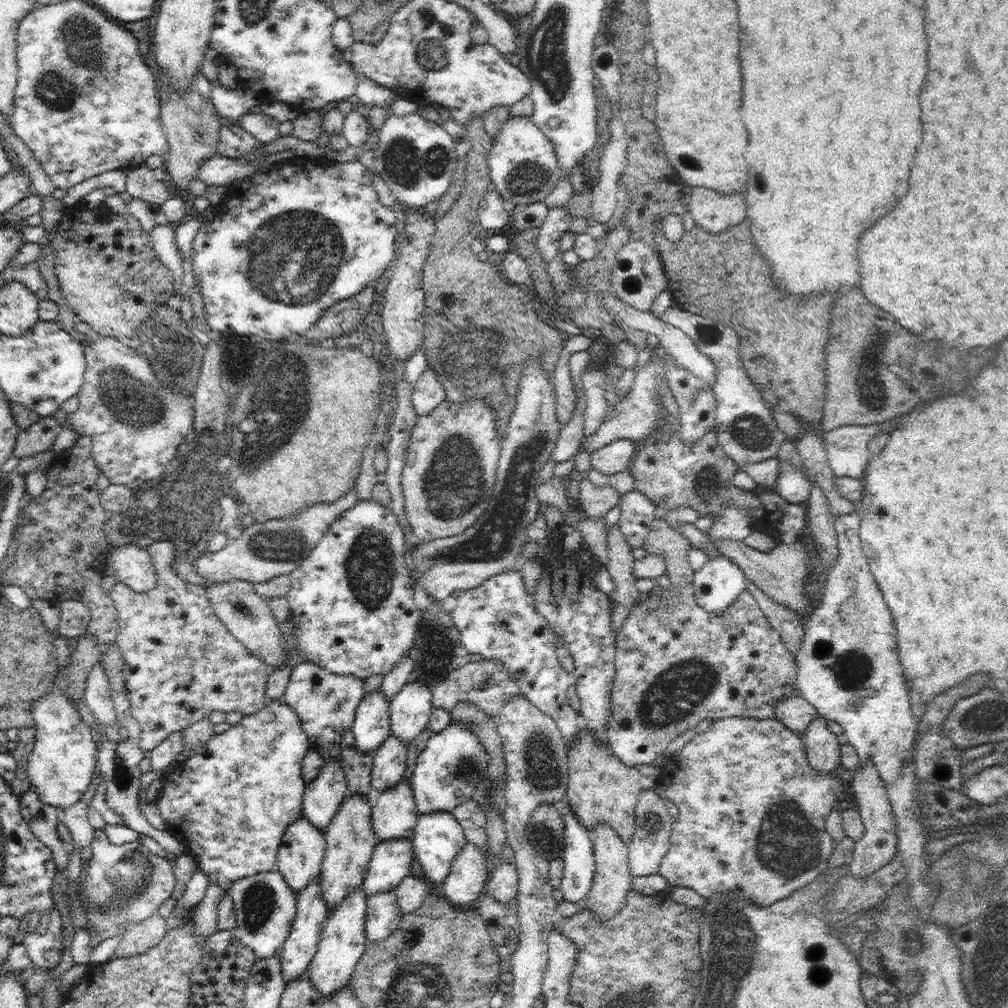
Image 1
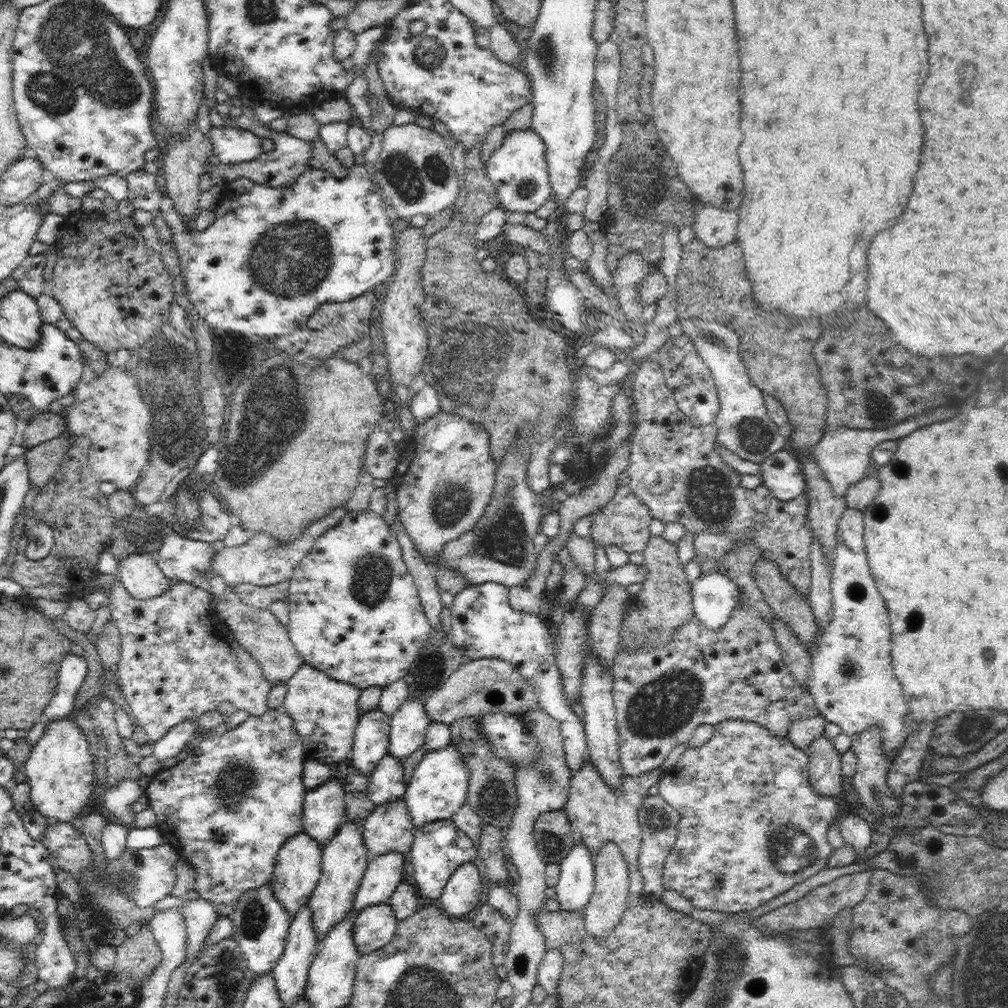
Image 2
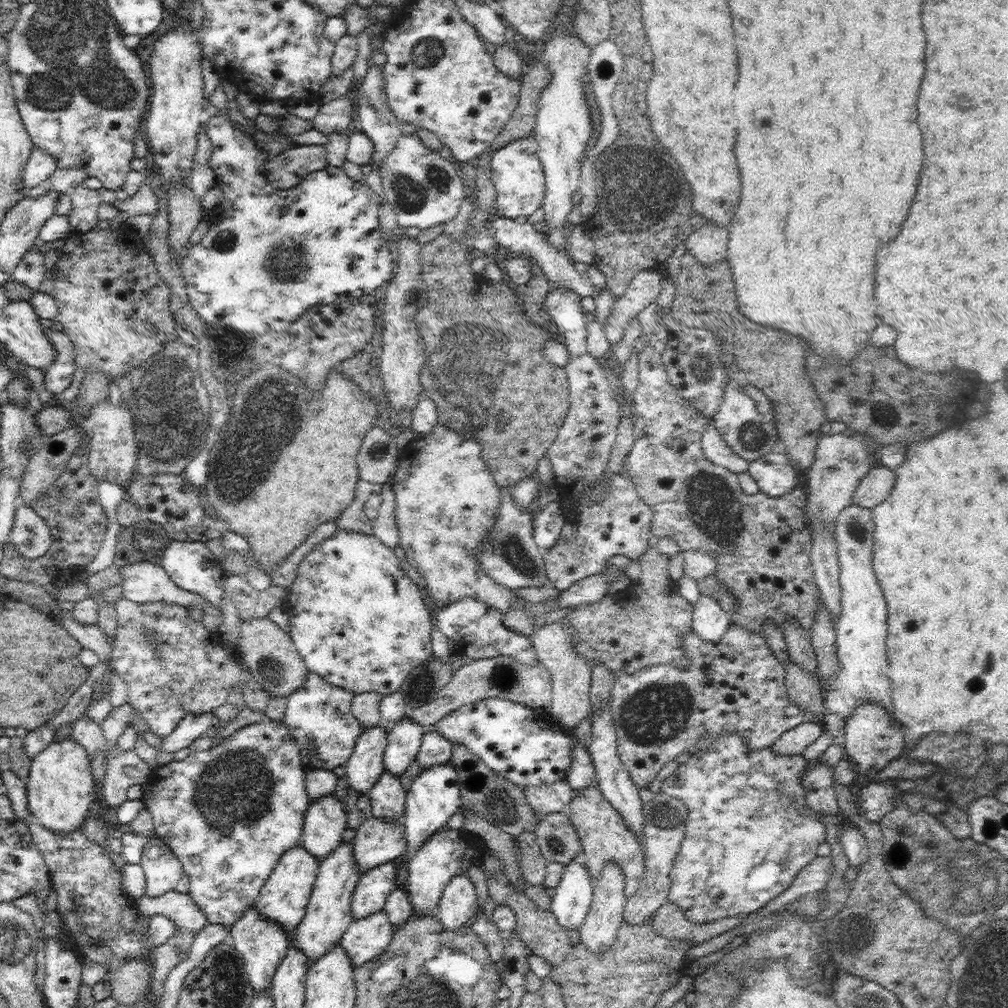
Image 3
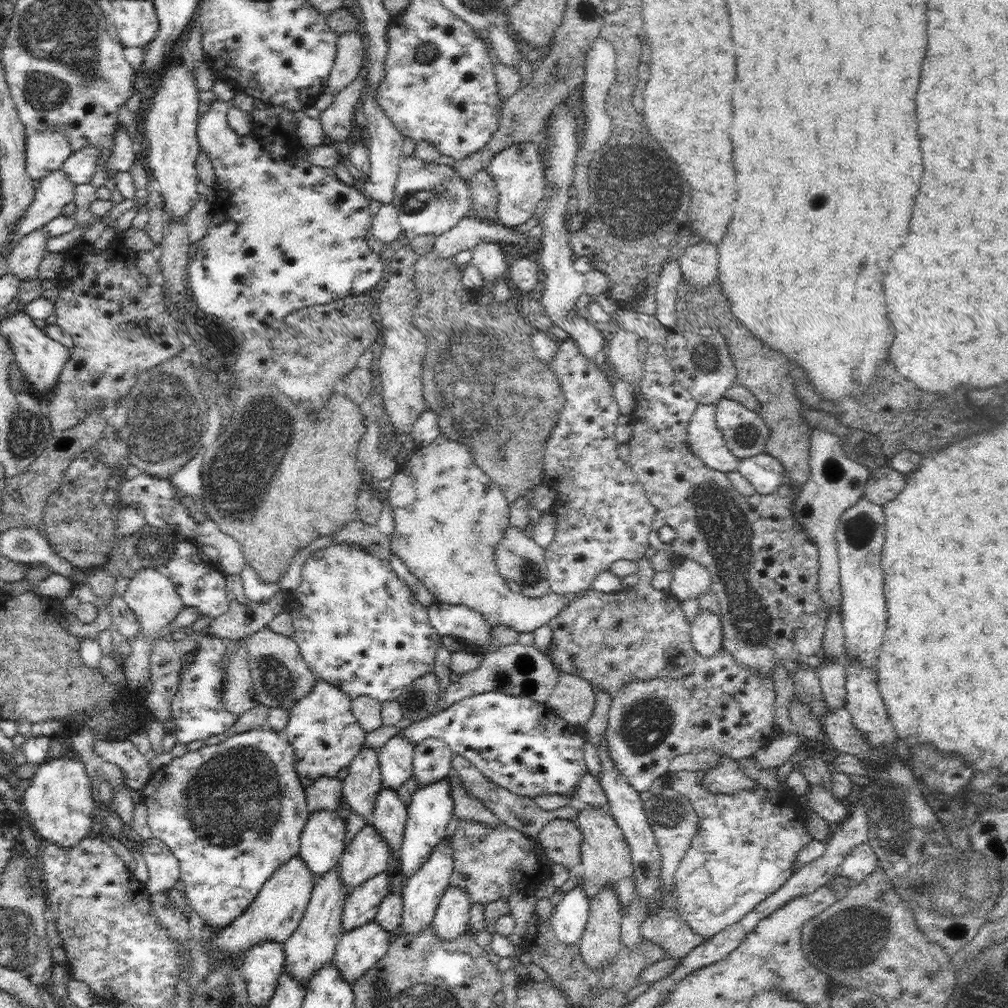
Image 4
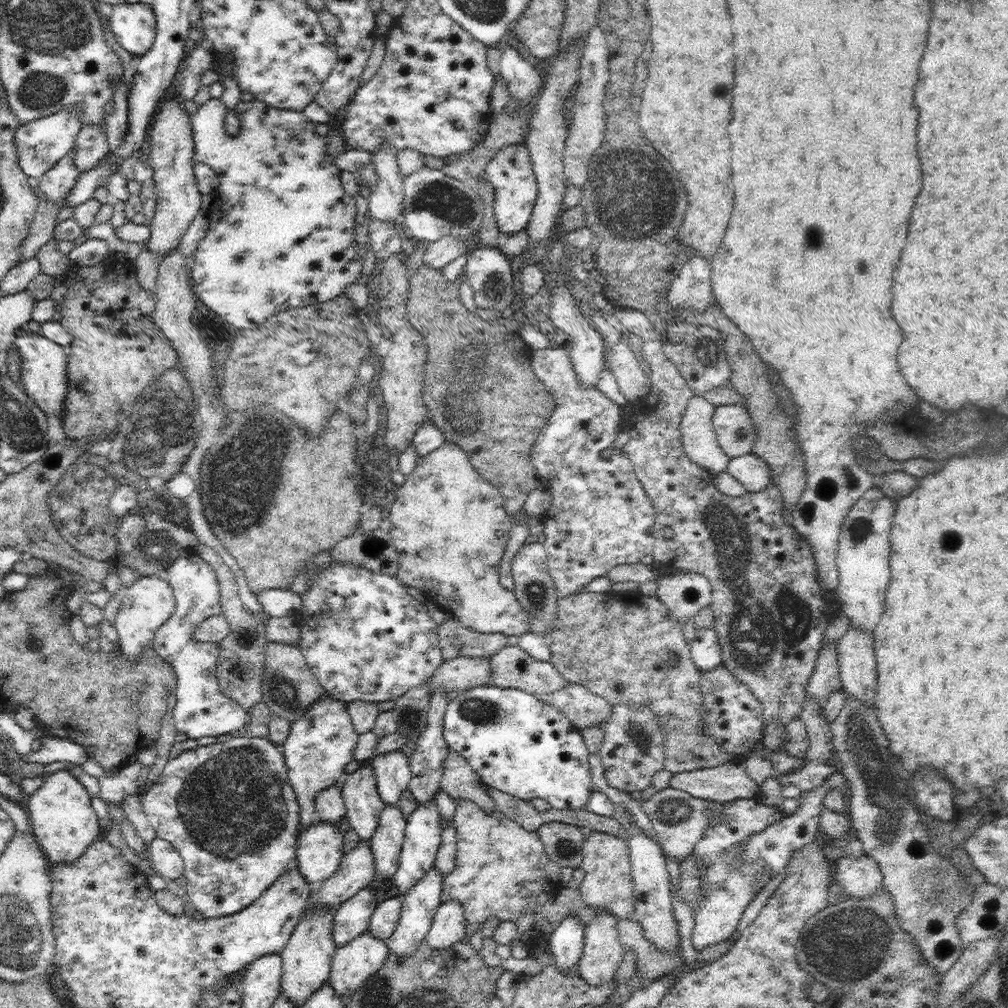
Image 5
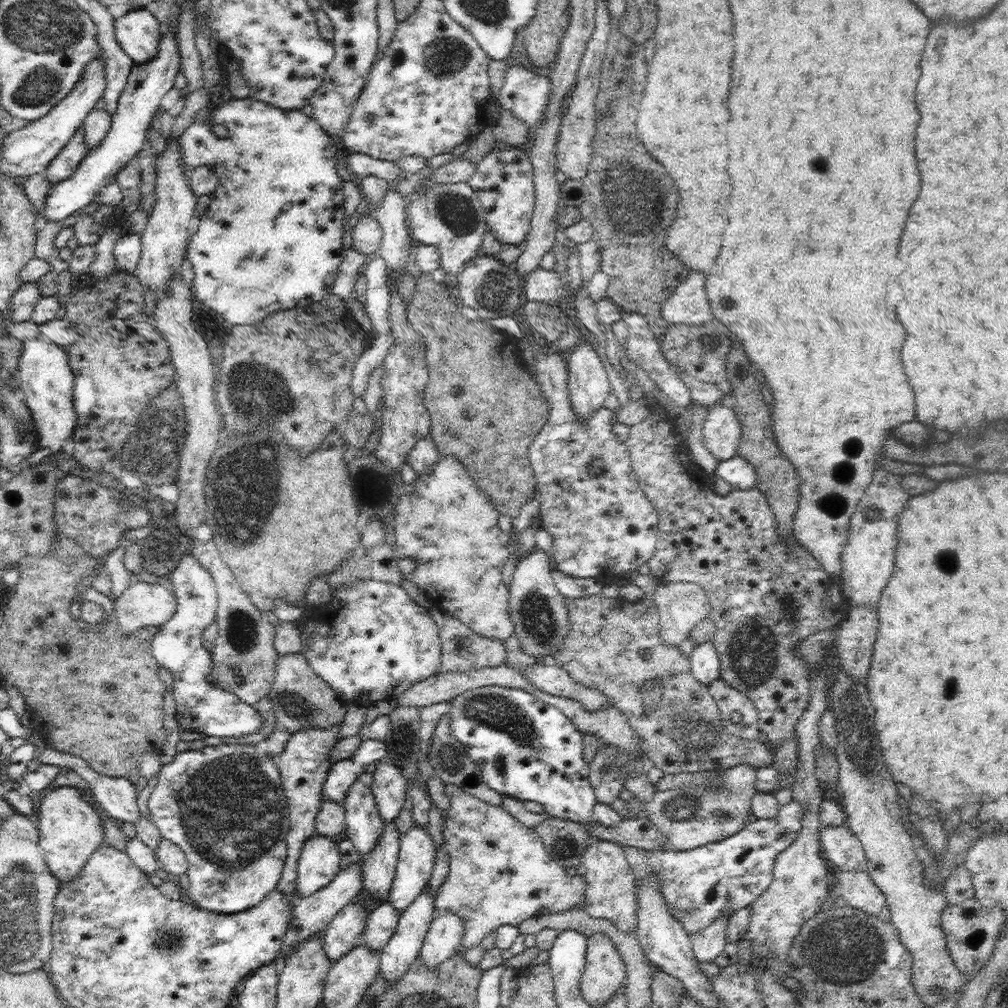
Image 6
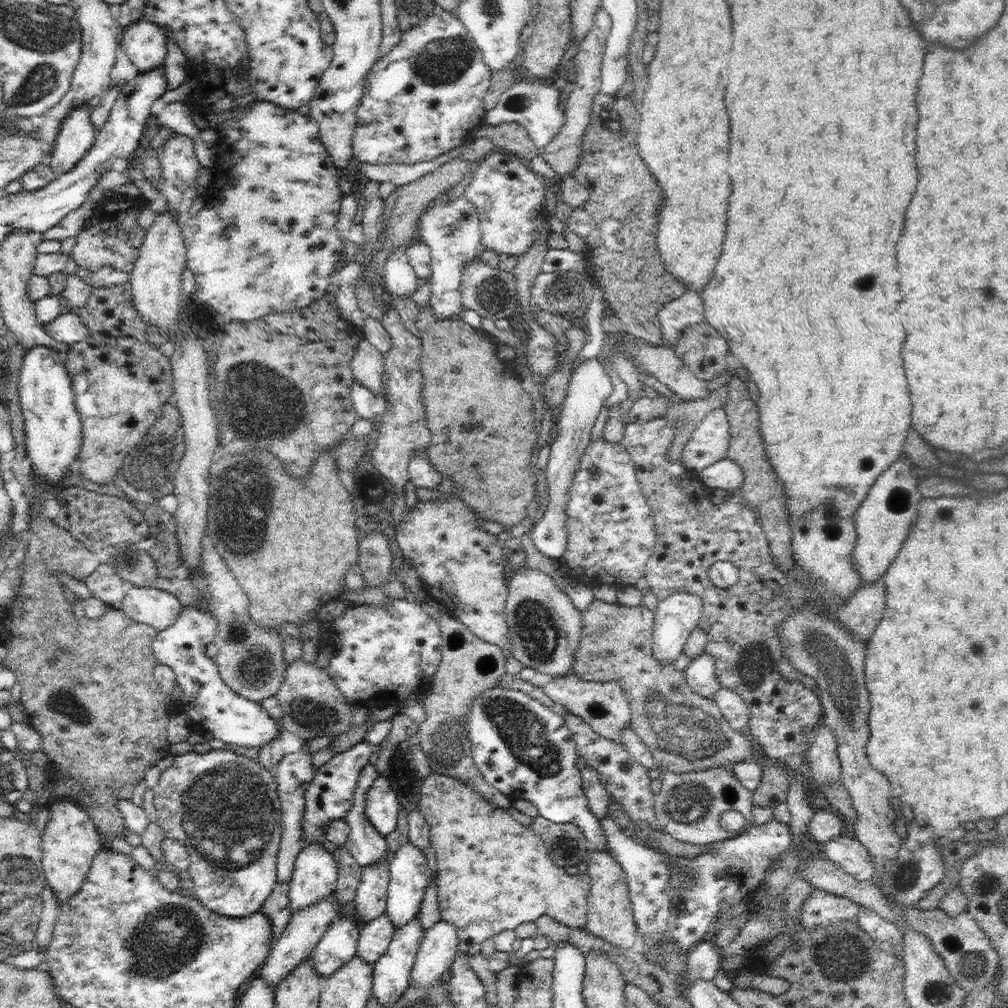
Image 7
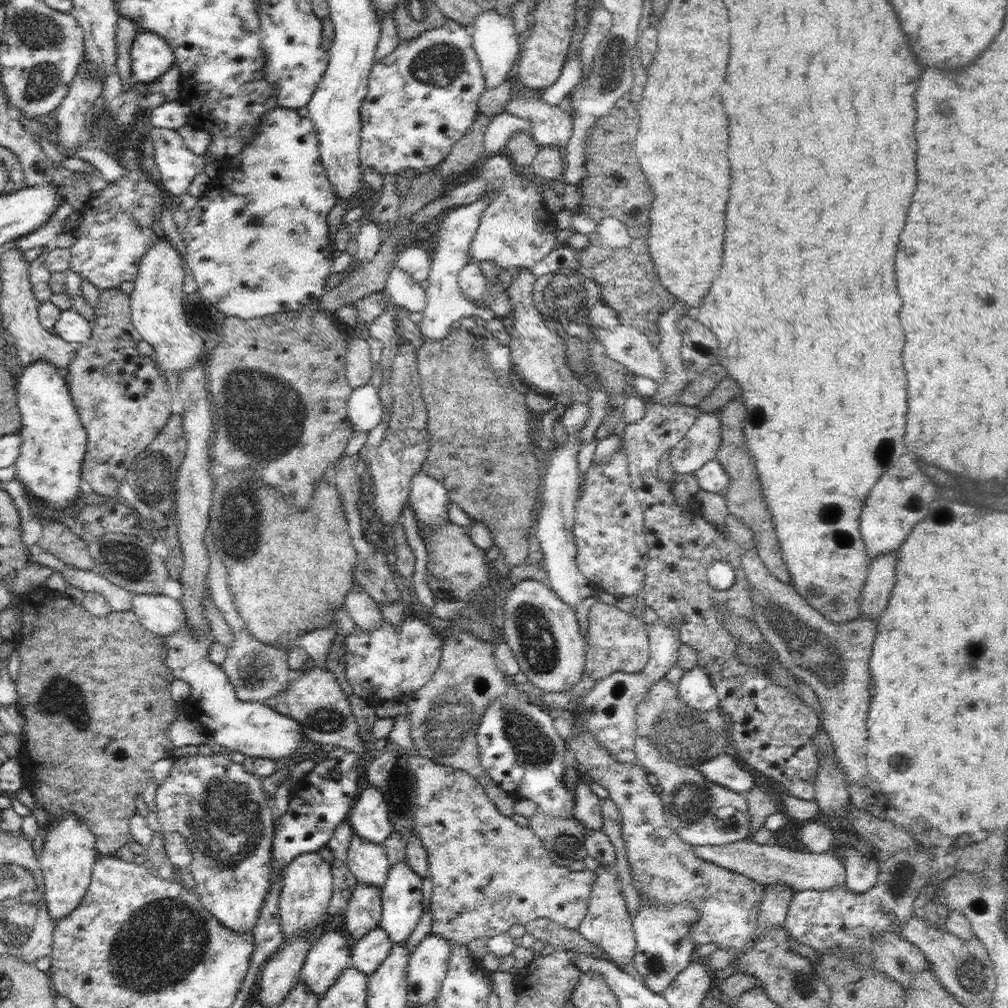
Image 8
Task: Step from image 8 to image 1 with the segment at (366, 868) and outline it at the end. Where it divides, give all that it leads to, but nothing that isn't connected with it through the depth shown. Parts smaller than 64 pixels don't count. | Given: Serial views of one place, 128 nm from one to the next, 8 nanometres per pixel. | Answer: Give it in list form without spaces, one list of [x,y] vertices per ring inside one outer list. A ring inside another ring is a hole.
[[[381,687],[362,698],[351,731],[358,751],[370,756],[388,738],[391,733],[389,701]]]

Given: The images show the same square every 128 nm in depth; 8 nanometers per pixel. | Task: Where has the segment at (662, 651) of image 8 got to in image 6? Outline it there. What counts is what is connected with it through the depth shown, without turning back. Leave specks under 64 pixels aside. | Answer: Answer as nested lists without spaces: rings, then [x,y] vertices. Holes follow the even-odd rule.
[[[664,582],[650,595],[653,603],[658,607],[660,615],[659,634],[666,645],[680,647],[682,641],[689,637],[690,631],[711,612],[711,603],[706,592],[695,582]],[[538,661],[519,670],[531,684],[543,692],[562,698],[572,698],[588,711],[612,706],[611,701],[595,688],[574,682],[566,670],[550,661]]]

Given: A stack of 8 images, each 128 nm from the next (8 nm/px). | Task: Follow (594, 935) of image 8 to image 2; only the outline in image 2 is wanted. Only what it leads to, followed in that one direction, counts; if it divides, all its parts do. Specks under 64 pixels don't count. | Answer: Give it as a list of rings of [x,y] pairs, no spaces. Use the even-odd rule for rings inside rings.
[[[587,757],[584,765],[570,779],[569,797],[564,806],[569,821],[580,832],[583,844],[586,844],[592,854],[598,853],[606,842],[614,842],[620,847],[628,862],[630,896],[640,894],[644,888],[644,879],[638,868],[642,832],[638,816],[640,804],[648,798],[648,790],[659,782],[662,773],[663,770],[658,767],[638,776],[624,774],[622,787],[614,791]]]

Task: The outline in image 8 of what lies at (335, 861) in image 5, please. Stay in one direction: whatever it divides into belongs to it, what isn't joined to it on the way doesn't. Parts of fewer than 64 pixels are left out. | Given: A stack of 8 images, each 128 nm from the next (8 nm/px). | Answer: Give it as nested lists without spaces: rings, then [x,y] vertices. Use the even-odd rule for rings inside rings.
[[[318,851],[302,853],[284,867],[284,880],[278,900],[278,914],[284,938],[302,933],[304,929],[322,929],[329,921],[328,907],[333,892],[333,876],[330,863]]]

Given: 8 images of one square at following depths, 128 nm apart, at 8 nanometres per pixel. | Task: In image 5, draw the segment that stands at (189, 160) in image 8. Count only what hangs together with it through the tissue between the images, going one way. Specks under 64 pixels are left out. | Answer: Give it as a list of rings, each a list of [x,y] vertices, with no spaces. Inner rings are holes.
[[[208,98],[205,104],[198,108],[198,112],[191,116],[192,136],[195,143],[194,162],[200,161],[213,168],[218,175],[220,185],[213,192],[214,201],[210,208],[209,228],[193,254],[194,265],[189,270],[189,277],[199,304],[207,306],[236,328],[258,328],[272,314],[278,314],[278,312],[294,307],[332,300],[344,294],[348,284],[363,282],[361,274],[364,258],[358,253],[358,245],[354,239],[354,230],[357,226],[356,199],[344,190],[340,178],[341,170],[329,158],[325,137],[314,131],[314,122],[310,122],[302,111],[276,109],[258,99],[251,102],[240,102],[234,110],[240,118],[242,128],[240,128],[240,134],[235,137],[226,133],[224,129],[227,110],[222,99]]]

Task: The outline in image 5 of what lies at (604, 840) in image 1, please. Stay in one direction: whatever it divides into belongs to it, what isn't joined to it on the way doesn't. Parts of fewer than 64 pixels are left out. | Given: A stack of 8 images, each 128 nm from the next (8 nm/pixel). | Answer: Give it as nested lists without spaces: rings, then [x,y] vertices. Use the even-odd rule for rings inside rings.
[[[608,909],[592,913],[584,929],[584,951],[578,964],[580,976],[592,986],[600,986],[615,979],[624,958],[625,948],[618,939],[616,915]]]

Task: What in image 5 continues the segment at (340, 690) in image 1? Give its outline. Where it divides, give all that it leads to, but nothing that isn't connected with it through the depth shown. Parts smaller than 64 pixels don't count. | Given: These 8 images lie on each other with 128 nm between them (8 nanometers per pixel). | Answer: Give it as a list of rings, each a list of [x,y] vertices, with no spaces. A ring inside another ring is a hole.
[[[326,693],[320,696],[301,717],[291,722],[290,734],[282,748],[284,763],[288,769],[288,780],[300,805],[298,832],[304,831],[315,821],[316,795],[322,789],[337,784],[344,777],[344,767],[352,762],[359,734],[354,730],[347,704]]]

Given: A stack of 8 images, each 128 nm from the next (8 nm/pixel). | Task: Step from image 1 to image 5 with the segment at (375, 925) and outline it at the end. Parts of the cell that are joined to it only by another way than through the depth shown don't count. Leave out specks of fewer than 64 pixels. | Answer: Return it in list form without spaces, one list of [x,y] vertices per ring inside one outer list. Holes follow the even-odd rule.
[[[369,928],[338,947],[332,959],[329,976],[334,993],[344,999],[350,998],[370,975],[382,967],[389,953],[386,941],[374,937]]]

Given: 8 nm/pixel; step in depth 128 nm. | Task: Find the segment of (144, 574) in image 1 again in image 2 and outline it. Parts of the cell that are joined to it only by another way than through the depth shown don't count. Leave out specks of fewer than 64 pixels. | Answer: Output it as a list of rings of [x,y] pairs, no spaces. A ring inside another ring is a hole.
[[[134,553],[119,562],[119,581],[128,595],[146,600],[161,596],[169,588],[169,579],[160,571],[150,553]]]

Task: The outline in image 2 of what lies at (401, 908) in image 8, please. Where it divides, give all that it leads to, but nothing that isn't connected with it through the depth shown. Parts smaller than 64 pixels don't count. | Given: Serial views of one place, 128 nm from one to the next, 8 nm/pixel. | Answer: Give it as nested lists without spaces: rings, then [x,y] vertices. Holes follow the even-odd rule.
[[[452,740],[442,748],[427,751],[415,767],[404,795],[414,828],[421,829],[434,820],[452,818],[467,802],[468,778],[470,769]]]

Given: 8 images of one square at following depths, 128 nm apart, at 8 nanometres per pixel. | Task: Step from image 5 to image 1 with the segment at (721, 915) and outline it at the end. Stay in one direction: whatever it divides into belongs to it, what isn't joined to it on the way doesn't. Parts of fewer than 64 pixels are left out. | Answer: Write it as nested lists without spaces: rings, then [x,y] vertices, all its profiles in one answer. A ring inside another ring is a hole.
[[[752,717],[714,719],[706,732],[696,733],[680,751],[668,755],[660,769],[662,770],[662,788],[666,792],[667,798],[679,810],[679,815],[674,819],[672,825],[668,852],[659,866],[659,874],[666,878],[669,888],[686,886],[695,890],[706,900],[718,897],[718,893],[732,893],[734,898],[750,899],[758,906],[775,906],[788,898],[795,890],[814,881],[820,873],[824,873],[830,867],[828,859],[832,854],[835,842],[826,831],[824,823],[828,814],[837,808],[836,802],[843,796],[842,780],[838,778],[836,772],[830,771],[830,773],[822,774],[812,768],[801,735],[798,734],[798,731],[784,726],[778,719],[762,720]]]

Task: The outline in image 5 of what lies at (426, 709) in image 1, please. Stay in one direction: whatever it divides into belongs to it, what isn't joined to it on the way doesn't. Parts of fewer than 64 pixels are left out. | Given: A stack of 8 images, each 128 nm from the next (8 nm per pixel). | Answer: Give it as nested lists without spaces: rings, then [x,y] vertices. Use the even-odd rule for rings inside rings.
[[[395,750],[372,756],[370,763],[376,775],[376,788],[386,805],[398,807],[402,792],[411,781],[409,758],[404,751]]]

